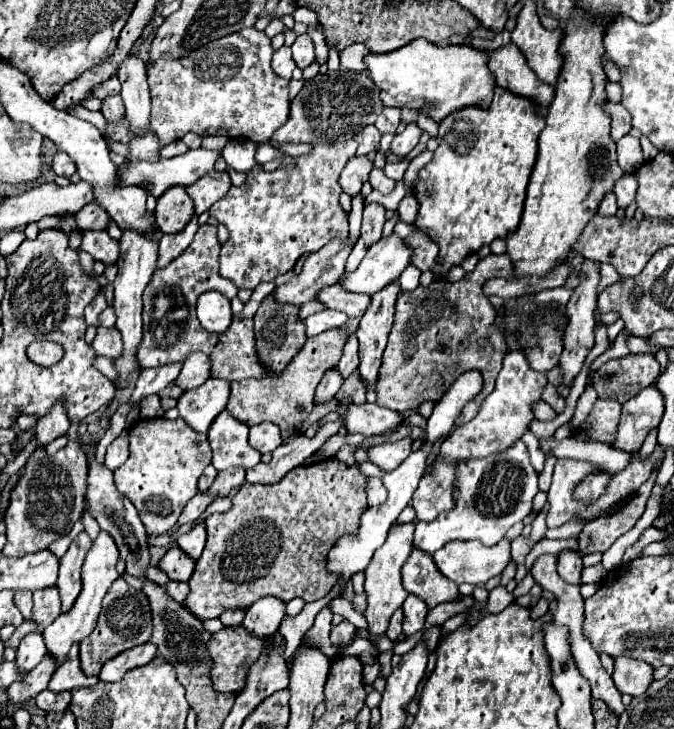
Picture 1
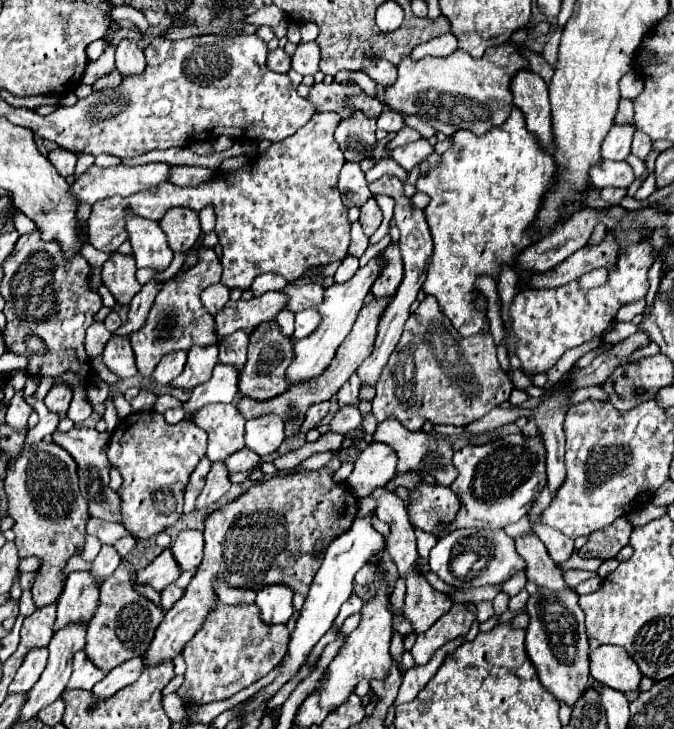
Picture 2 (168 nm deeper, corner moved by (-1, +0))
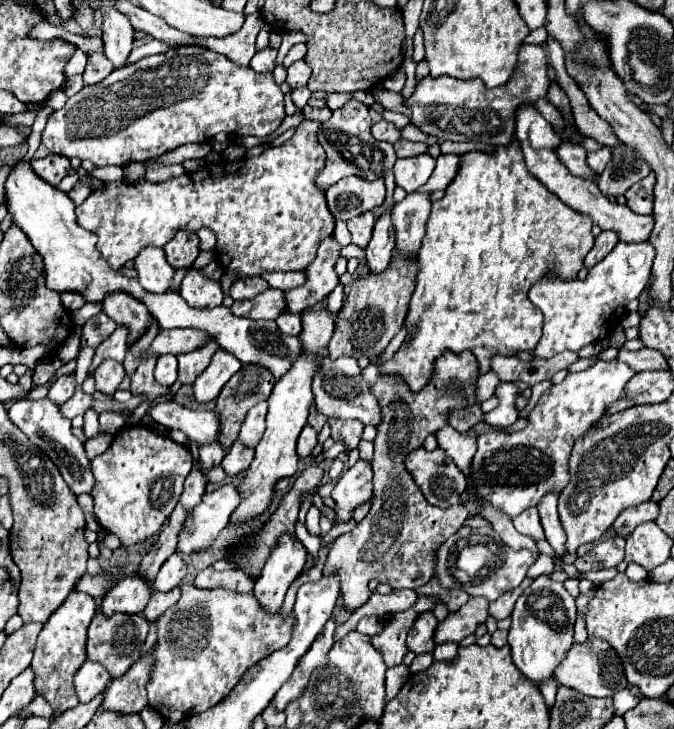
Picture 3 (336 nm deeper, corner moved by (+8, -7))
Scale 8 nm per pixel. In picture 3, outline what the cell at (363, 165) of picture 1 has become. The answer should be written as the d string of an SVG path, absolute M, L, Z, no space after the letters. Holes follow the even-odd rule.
M357 176L341 178L335 186L329 186L325 192L327 206L337 220L349 220L359 216L385 200L385 182L379 178L375 182L367 182Z

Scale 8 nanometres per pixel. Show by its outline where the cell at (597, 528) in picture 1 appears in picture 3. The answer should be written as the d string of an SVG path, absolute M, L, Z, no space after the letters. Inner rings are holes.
M611 538L589 550L585 556L575 560L575 568L579 572L597 572L603 568L615 568L623 560L623 548L625 540L623 538Z

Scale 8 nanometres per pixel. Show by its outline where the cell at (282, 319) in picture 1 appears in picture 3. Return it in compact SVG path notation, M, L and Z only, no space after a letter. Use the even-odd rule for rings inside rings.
M243 364L237 374L223 386L217 398L217 410L221 414L221 444L229 448L239 434L249 408L269 398L273 390L273 374L259 364Z

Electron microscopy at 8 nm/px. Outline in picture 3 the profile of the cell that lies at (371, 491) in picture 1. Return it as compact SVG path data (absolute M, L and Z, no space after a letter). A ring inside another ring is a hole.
M433 612L419 614L417 620L413 622L413 626L409 628L409 634L407 634L409 650L413 650L415 654L433 652L433 648L435 648L433 630L435 630L435 626L437 626L437 618L433 616Z

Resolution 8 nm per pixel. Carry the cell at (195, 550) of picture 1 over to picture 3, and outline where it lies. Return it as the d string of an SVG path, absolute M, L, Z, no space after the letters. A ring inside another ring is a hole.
M171 554L163 562L163 566L161 566L161 570L159 570L157 578L155 578L153 588L155 590L165 590L165 592L167 590L173 590L175 586L179 586L179 582L183 580L185 574L187 574L187 562L181 556Z

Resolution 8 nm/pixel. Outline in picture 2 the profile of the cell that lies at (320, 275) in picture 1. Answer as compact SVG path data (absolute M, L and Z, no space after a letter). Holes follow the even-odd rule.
M270 291L250 301L244 301L244 299L228 301L226 307L214 315L216 335L226 337L238 329L252 333L256 325L272 321L284 309L286 299L288 297L282 291Z

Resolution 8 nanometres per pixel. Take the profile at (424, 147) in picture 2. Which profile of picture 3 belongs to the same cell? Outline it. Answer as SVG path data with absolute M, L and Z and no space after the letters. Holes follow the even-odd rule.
M429 154L397 158L395 168L393 168L395 182L405 192L415 192L419 186L423 186L429 180L433 168L435 168L435 158L431 158Z

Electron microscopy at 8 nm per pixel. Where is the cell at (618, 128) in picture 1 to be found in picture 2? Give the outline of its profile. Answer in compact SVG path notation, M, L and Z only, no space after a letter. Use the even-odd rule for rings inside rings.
M614 125L604 143L602 143L602 159L626 159L630 153L630 143L632 143L634 127L632 125Z

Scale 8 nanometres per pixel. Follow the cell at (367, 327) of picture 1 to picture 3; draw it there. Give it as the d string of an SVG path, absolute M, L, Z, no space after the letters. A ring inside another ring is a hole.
M385 212L373 230L373 238L367 244L367 266L371 274L381 274L389 268L393 256L393 224L389 222L389 212Z

